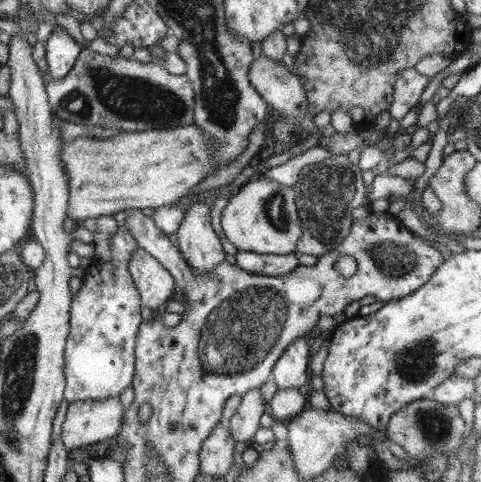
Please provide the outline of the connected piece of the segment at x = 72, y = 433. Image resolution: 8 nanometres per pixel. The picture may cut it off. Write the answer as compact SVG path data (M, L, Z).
M119 398L70 403L61 436L68 452L116 438L124 419L123 409Z

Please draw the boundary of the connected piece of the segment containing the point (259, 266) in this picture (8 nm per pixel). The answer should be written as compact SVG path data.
M238 250L235 254L237 265L252 274L284 276L299 265L295 253L289 255L258 254Z

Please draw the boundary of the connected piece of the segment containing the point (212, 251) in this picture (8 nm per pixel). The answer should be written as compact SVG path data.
M215 197L191 204L177 230L179 251L197 273L211 271L225 261L220 237L213 229L210 211Z

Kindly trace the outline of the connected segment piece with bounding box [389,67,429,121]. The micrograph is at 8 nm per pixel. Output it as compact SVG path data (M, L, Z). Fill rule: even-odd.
M407 68L396 77L393 86L393 99L389 108L391 118L402 120L404 114L416 106L429 80L412 68Z

